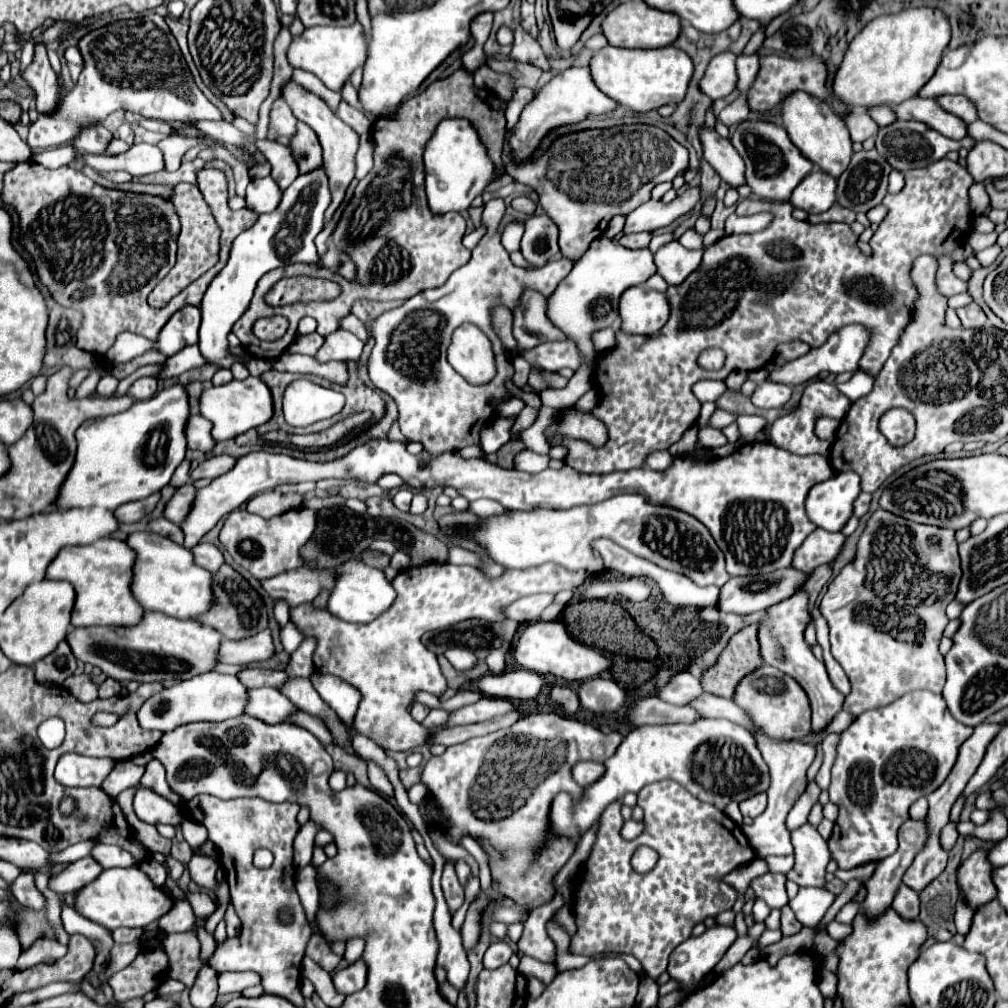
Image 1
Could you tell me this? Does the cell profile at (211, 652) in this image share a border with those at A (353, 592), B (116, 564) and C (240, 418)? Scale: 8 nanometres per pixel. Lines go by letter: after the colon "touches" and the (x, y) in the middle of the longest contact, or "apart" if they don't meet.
A: apart
B: touches (110, 626)
C: apart

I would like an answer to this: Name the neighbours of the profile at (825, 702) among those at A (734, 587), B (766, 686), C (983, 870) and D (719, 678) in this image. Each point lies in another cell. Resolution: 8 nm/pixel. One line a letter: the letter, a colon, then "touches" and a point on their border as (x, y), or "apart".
A: touches (785, 599)
B: touches (800, 686)
C: apart
D: touches (759, 644)

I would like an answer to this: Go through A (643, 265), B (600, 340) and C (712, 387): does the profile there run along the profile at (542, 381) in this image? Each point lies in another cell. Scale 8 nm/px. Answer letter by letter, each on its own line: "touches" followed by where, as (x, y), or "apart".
A: touches (555, 388)
B: apart
C: apart

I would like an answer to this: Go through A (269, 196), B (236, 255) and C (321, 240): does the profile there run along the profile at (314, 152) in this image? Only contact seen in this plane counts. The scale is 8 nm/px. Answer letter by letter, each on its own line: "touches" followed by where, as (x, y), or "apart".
A: apart
B: touches (311, 170)
C: apart

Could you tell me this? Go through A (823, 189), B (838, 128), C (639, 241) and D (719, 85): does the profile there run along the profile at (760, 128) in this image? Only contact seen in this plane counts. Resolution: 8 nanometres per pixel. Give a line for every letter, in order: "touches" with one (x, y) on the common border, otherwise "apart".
A: touches (798, 184)
B: touches (797, 146)
C: apart
D: apart

